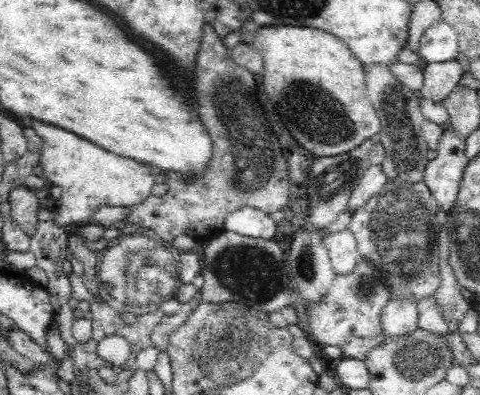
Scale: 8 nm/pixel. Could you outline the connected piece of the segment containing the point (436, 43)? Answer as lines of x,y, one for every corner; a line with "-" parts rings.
442,18
430,24
421,35
419,56
426,63
444,63
458,54
458,36

